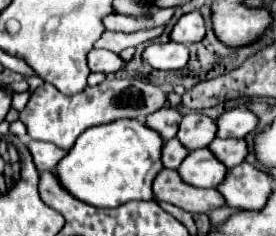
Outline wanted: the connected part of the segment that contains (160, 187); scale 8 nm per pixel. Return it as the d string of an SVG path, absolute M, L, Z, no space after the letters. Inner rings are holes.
M164 168L154 180L154 192L158 202L170 202L190 214L210 212L212 208L220 208L226 204L224 196L216 190L194 188L186 184L176 170Z

